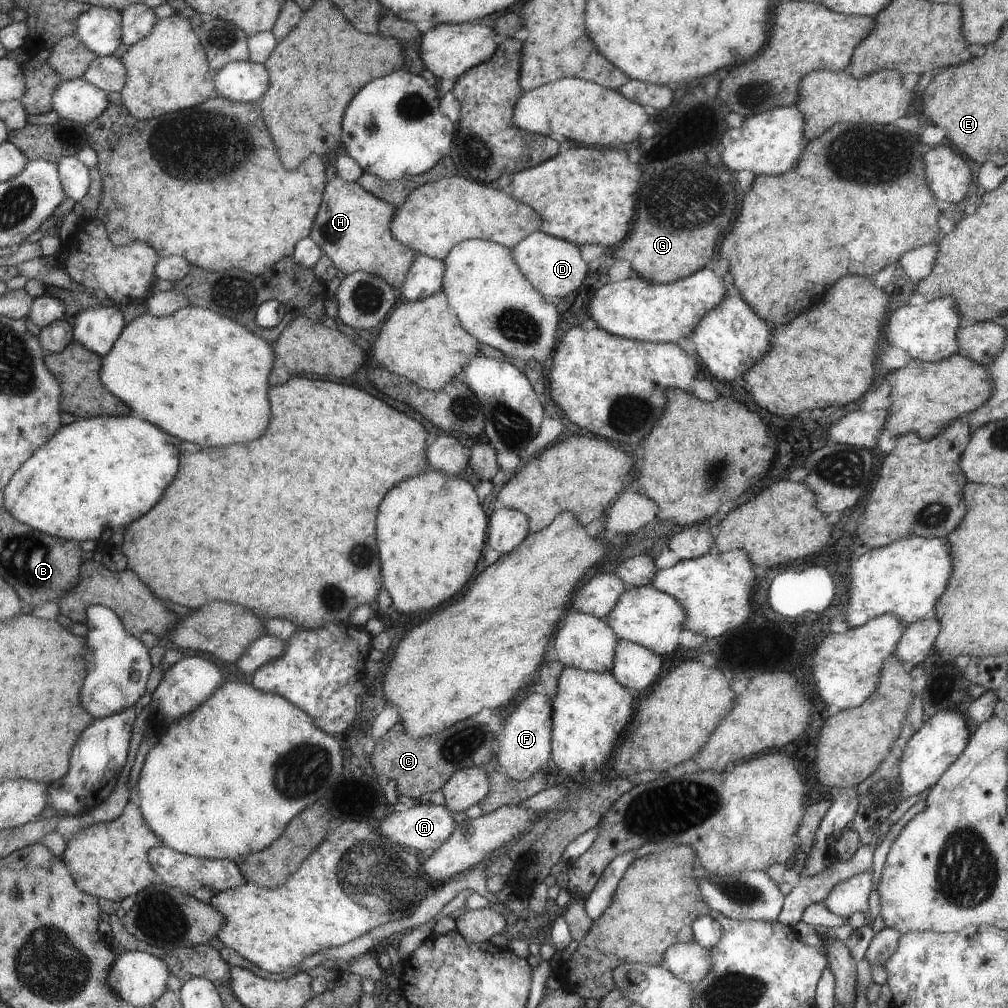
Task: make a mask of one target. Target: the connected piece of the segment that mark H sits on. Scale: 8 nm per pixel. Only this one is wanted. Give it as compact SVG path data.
M336 176L328 182L327 186L324 186L324 200L316 214L315 222L313 222L308 237L319 246L321 252L327 255L329 260L333 262L334 267L343 274L348 275L357 271L365 271L385 279L389 286L399 288L412 266L417 252L412 247L400 243L390 233L390 223L395 214L395 208L391 204L369 194L357 182L348 183Z

